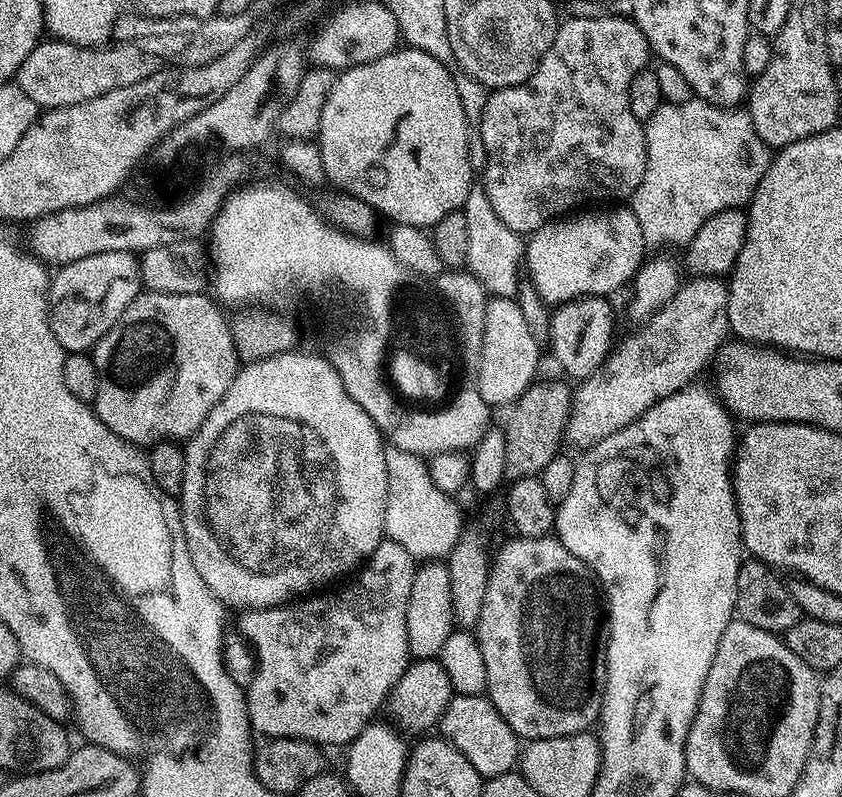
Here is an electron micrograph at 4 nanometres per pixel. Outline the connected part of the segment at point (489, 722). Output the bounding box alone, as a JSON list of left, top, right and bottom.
[438,695,522,778]

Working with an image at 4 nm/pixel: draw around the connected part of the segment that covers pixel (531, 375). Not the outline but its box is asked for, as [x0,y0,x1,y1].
[476,299,542,406]

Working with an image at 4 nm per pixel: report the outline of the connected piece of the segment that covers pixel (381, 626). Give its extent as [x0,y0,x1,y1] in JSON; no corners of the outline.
[239,539,418,746]

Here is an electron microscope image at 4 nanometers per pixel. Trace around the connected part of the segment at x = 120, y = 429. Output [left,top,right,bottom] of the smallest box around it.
[90,291,242,446]

